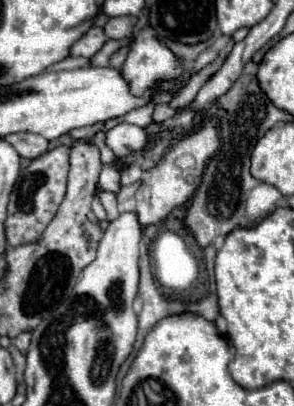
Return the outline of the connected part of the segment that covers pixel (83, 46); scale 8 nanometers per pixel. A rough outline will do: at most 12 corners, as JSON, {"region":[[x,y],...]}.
{"region":[[92,27],[72,47],[72,57],[94,57],[106,43],[102,27]]}

